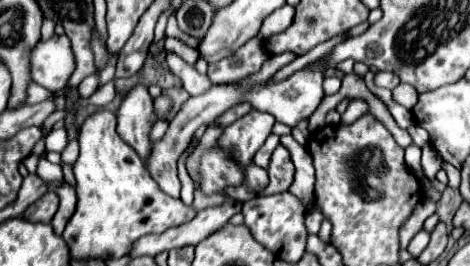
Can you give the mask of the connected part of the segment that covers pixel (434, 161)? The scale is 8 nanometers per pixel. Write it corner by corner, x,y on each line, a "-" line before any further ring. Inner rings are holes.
424,145
422,147
422,169
424,169
424,175
428,179
434,179
434,175
440,171
442,167
442,161
440,161
440,155
436,153
436,149
432,149
432,145

